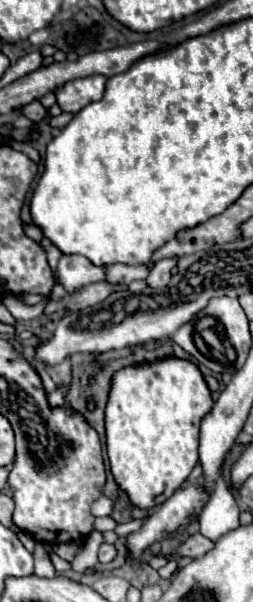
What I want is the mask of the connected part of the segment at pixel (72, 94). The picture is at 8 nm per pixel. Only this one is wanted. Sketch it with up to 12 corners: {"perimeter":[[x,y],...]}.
{"perimeter":[[87,75],[55,89],[57,105],[77,113],[103,97],[107,77]]}

